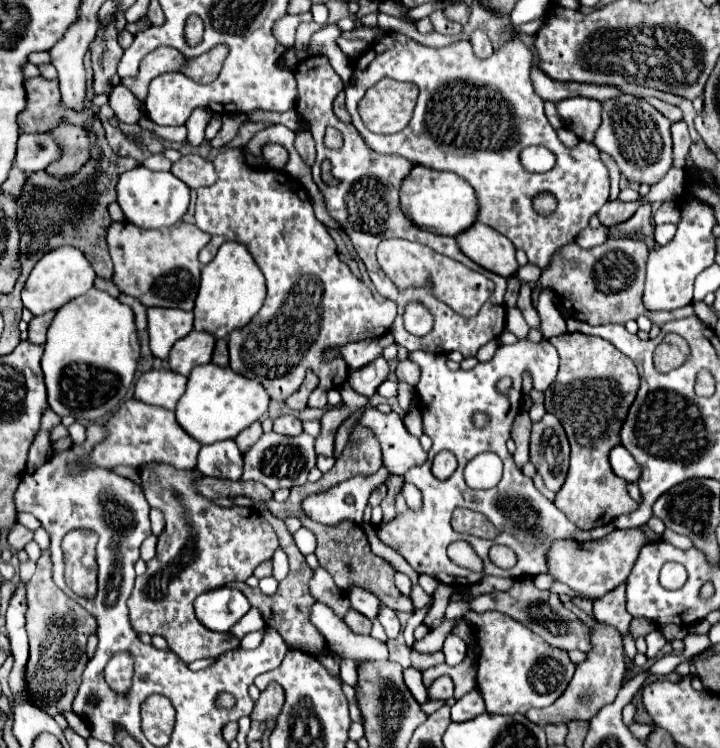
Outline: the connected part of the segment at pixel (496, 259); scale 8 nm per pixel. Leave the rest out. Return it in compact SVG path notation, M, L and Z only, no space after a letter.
M476 222L470 232L462 232L456 240L460 250L482 268L504 278L516 276L520 268L514 256L516 248L512 248L512 242L506 236L500 236L494 228Z

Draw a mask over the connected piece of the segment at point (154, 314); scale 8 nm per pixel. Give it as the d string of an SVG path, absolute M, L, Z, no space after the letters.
M150 308L148 310L148 334L150 350L156 358L168 358L170 348L176 340L192 332L194 314L170 308Z

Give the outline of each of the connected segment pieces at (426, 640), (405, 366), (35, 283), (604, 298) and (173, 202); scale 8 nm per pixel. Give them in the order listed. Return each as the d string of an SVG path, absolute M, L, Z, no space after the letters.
M444 620L438 628L432 628L428 632L428 636L424 636L422 640L415 641L413 650L418 652L436 652L436 650L442 650L442 644L444 644L444 638L454 630L454 626L458 624L458 620Z
M402 360L396 368L396 378L398 378L398 382L406 382L410 386L416 386L420 380L420 366L414 364L412 360Z
M62 246L62 248L56 248L48 254L44 254L38 260L38 264L30 272L28 282L22 290L22 302L34 316L40 316L50 310L58 310L72 298L88 292L94 284L94 278L96 278L96 274L94 274L90 262L86 260L86 256L74 246Z
M610 238L602 246L584 250L576 242L566 244L560 248L550 264L542 270L540 284L546 288L552 288L558 298L560 306L564 308L566 316L572 316L574 320L584 320L592 326L598 324L626 324L628 320L636 320L638 316L648 316L654 324L662 326L664 322L692 316L692 306L684 306L680 310L646 310L642 304L642 292L644 292L644 266L648 258L648 246L644 240L638 238Z
M144 166L128 170L118 180L118 204L128 222L138 228L166 228L182 220L188 210L190 188L172 172L152 172Z

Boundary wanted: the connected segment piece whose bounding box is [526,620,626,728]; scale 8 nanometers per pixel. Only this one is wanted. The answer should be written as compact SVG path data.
M596 620L590 626L590 650L586 652L586 660L576 666L576 674L574 674L572 682L568 684L568 688L564 690L564 694L548 708L530 710L526 714L526 718L542 728L546 724L562 724L562 722L570 722L570 720L590 720L592 716L596 716L596 712L602 706L612 704L612 700L616 700L616 694L622 688L624 676L626 676L626 656L620 632L612 626Z

